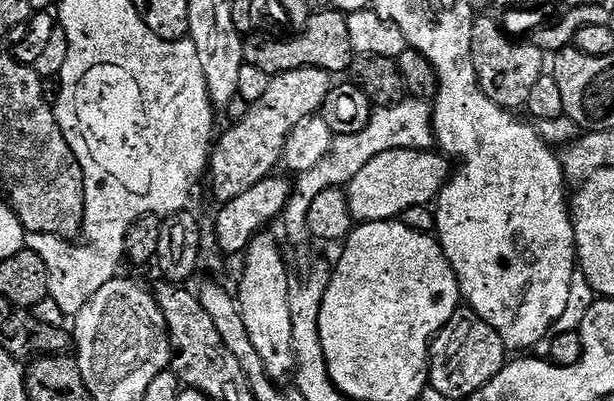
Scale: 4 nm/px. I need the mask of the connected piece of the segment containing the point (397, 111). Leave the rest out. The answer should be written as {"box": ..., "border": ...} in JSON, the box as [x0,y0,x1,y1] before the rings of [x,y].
{"box":[281,97,434,243],"border":[[[408,97],[403,102],[388,107],[375,107],[363,132],[334,136],[326,157],[317,161],[313,169],[302,172],[294,180],[291,199],[281,216],[281,224],[283,223],[284,229],[287,230],[288,237],[295,243],[308,241],[309,207],[316,200],[317,195],[330,187],[342,188],[350,183],[353,177],[357,177],[357,173],[361,173],[363,166],[373,161],[373,157],[393,149],[425,151],[434,143],[433,107],[428,100]]]}

